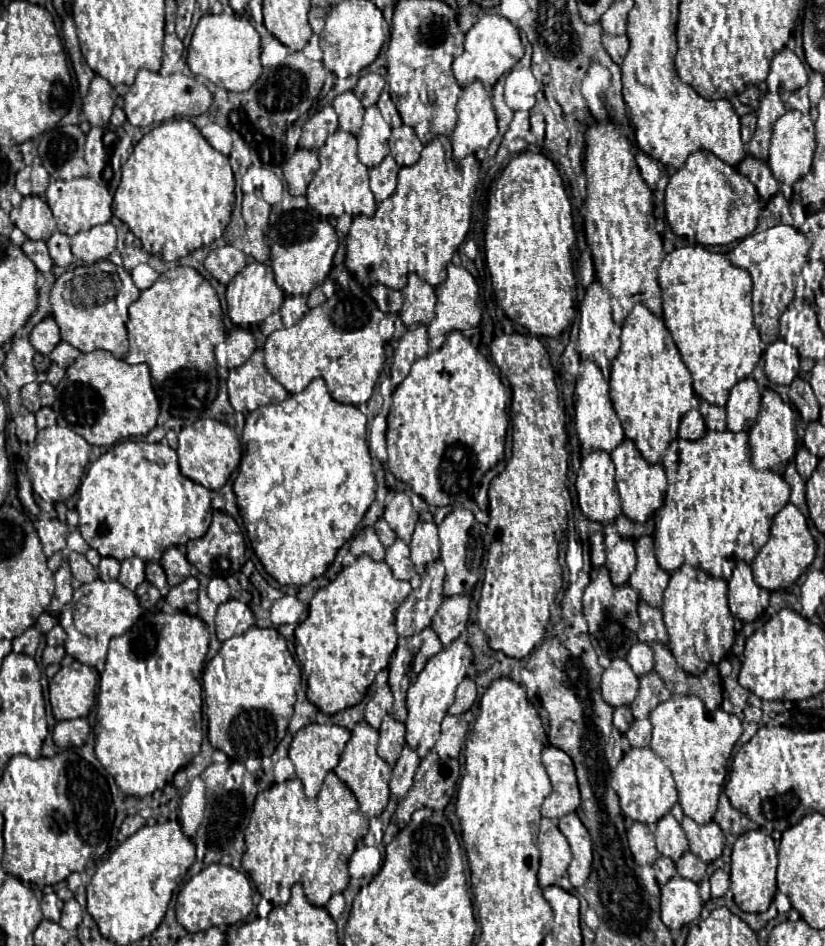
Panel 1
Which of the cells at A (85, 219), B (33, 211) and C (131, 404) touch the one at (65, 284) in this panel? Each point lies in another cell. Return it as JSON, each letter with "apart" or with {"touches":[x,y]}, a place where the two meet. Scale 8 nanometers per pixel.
{"A":"apart","B":"apart","C":{"touches":[104,350]}}

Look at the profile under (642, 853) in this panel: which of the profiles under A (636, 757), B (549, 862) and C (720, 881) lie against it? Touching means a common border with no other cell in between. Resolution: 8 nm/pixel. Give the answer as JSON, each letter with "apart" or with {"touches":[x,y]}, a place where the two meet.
{"A":{"touches":[643,822]},"B":"apart","C":"apart"}

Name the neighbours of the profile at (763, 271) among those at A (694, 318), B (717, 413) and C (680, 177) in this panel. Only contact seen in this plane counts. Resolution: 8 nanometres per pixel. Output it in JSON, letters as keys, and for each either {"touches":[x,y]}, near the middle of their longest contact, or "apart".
{"A":{"touches":[742,268]},"B":"apart","C":{"touches":[746,235]}}

